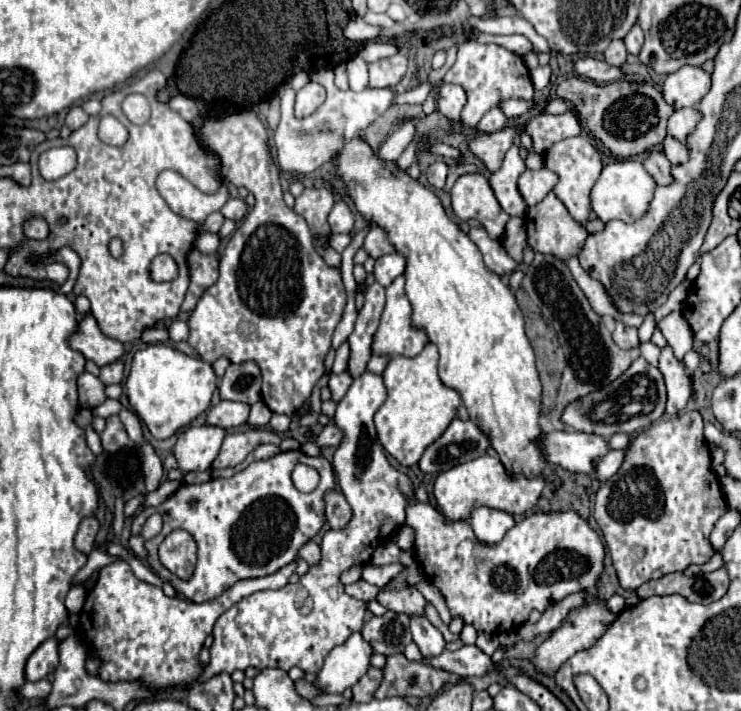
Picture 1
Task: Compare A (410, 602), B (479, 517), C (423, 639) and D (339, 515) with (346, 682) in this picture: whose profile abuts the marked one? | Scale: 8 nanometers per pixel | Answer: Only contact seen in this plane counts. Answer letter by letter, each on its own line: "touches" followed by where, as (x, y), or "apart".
A: apart
B: apart
C: apart
D: apart

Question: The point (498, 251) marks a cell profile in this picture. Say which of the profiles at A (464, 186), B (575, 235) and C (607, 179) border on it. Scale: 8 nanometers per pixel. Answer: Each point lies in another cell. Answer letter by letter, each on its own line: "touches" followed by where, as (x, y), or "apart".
A: touches (489, 234)
B: apart
C: apart

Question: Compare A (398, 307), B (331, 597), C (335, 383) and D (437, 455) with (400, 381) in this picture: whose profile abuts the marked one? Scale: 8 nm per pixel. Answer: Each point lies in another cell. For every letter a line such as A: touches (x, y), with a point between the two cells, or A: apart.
A: touches (410, 356)
B: touches (377, 410)
C: apart
D: touches (435, 440)

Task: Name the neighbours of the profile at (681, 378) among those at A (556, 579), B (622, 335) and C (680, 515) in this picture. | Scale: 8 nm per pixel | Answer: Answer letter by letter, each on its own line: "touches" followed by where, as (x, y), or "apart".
A: apart
B: apart
C: touches (677, 413)

